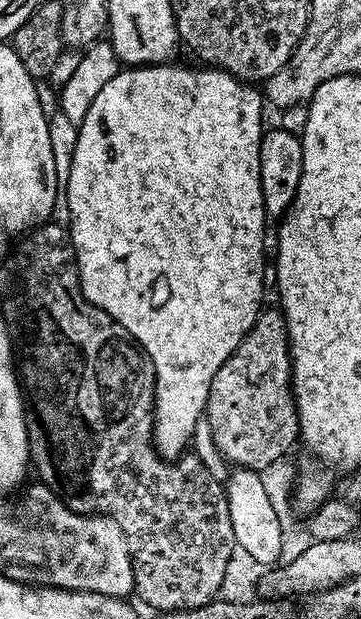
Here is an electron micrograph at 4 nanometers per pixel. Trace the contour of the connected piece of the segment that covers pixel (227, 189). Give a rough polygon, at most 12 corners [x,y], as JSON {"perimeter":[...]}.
{"perimeter":[[125,67],[77,126],[83,295],[190,448],[261,313],[260,88]]}

